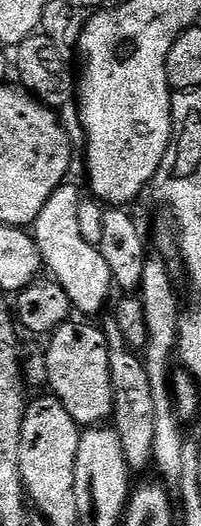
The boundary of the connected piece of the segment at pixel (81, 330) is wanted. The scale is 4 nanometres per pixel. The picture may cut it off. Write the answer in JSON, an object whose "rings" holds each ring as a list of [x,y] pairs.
{"rings":[[[91,322],[75,323],[62,324],[49,337],[47,380],[51,383],[50,391],[80,426],[99,426],[113,412],[107,336],[102,327],[94,328]]]}

